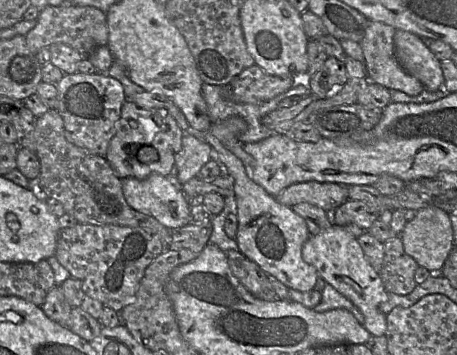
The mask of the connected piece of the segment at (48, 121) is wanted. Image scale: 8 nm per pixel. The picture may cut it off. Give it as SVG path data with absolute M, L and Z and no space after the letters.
M48 110L46 113L41 115L40 117L36 118L36 139L39 146L39 154L40 157L38 157L40 161L40 174L36 180L30 180L30 181L37 181L41 189L44 191L47 197L51 199L57 200L62 206L66 214L69 214L70 216L74 217L79 223L83 224L92 224L92 225L117 225L117 226L128 226L128 227L136 227L141 228L145 230L148 233L151 233L153 235L158 235L164 242L167 242L168 238L170 237L170 234L173 230L170 230L163 226L160 222L158 222L155 218L141 213L139 211L136 211L132 209L128 203L126 202L126 199L123 195L122 191L122 181L118 177L118 175L114 172L108 161L101 156L98 156L96 154L90 153L84 149L81 149L74 144L72 144L65 136L65 129L63 125L63 120L59 113L56 110Z

